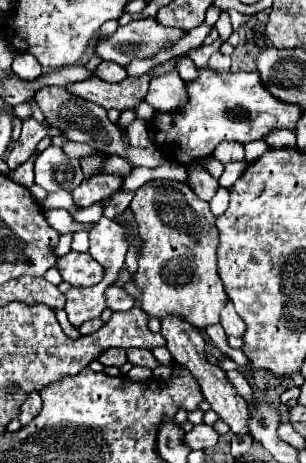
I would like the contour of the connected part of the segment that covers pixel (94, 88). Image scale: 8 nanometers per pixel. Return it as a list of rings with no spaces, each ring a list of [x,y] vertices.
[[[179,56],[171,58],[169,62],[153,68],[149,74],[143,74],[143,76],[137,76],[137,78],[125,78],[123,82],[119,84],[111,84],[111,82],[103,82],[101,78],[93,76],[89,80],[83,80],[83,82],[77,82],[77,84],[69,84],[67,90],[71,94],[77,94],[93,104],[99,104],[103,108],[115,108],[119,112],[127,110],[127,108],[135,108],[147,94],[149,90],[149,82],[153,76],[161,74],[161,72],[169,72],[169,70],[175,70],[177,68],[177,60]]]

